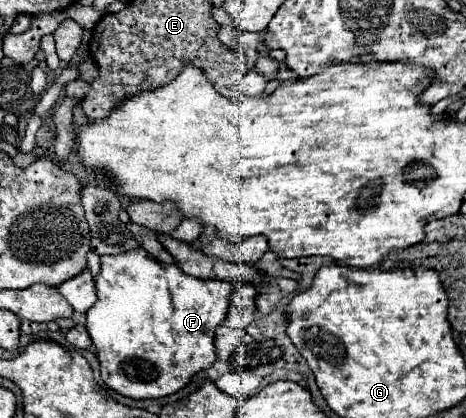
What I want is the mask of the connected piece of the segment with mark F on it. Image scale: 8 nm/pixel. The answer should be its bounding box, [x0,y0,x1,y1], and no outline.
[85,247,233,399]

